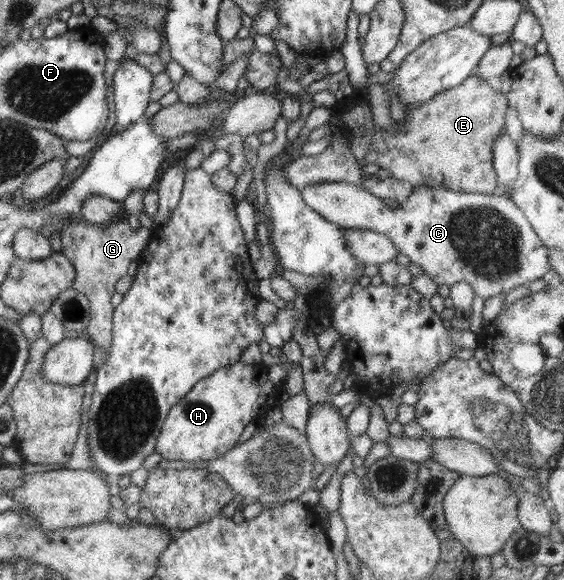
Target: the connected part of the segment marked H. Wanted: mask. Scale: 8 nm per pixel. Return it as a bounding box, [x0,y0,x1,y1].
[155,360,282,461]

